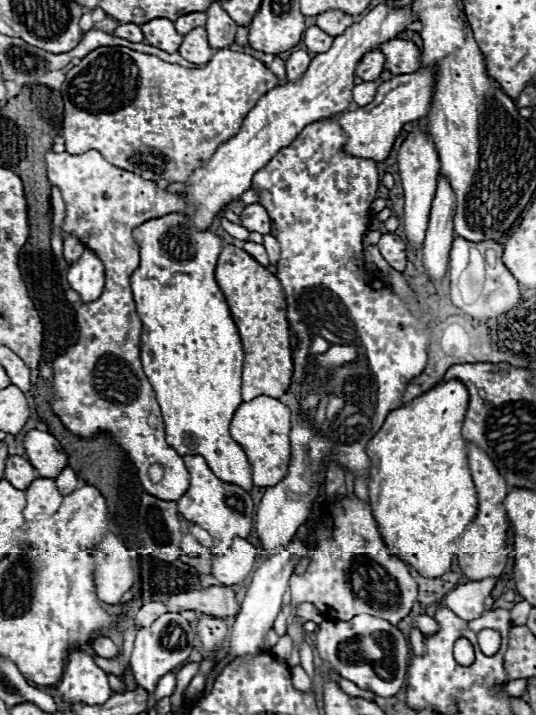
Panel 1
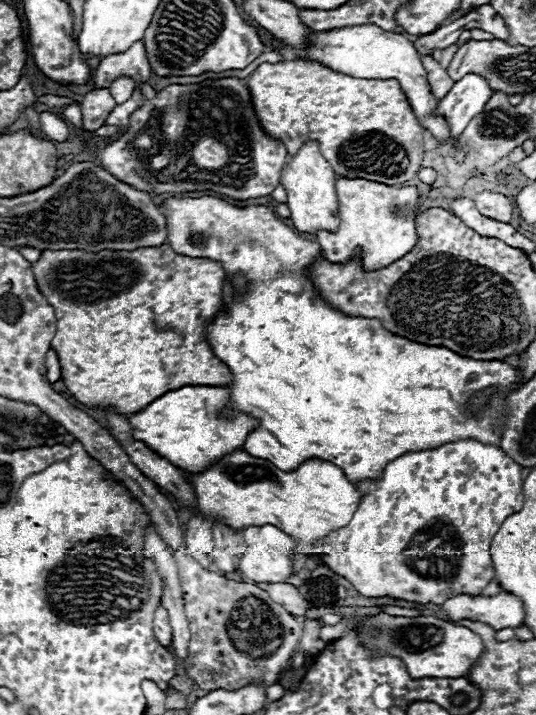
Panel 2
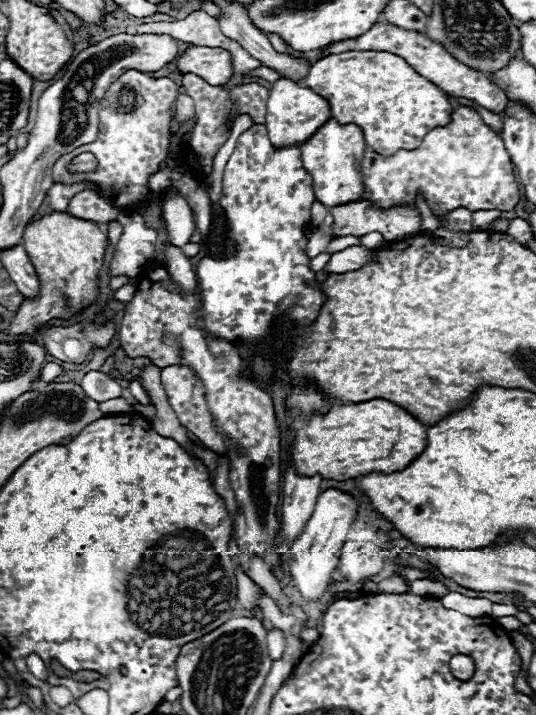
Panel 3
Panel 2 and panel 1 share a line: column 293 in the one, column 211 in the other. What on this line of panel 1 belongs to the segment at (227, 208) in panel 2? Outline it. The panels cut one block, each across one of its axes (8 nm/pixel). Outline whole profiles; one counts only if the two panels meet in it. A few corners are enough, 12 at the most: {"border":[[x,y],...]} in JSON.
{"border":[[96,150],[46,152],[100,258],[52,408],[176,502],[228,432],[244,350],[222,240]]}

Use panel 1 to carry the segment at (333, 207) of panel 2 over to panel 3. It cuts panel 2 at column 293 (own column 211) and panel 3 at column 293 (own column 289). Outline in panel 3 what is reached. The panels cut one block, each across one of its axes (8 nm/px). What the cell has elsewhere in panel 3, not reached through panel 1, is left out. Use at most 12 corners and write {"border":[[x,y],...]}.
{"border":[[290,78],[272,84],[272,146],[296,146],[332,118],[330,104]]}

